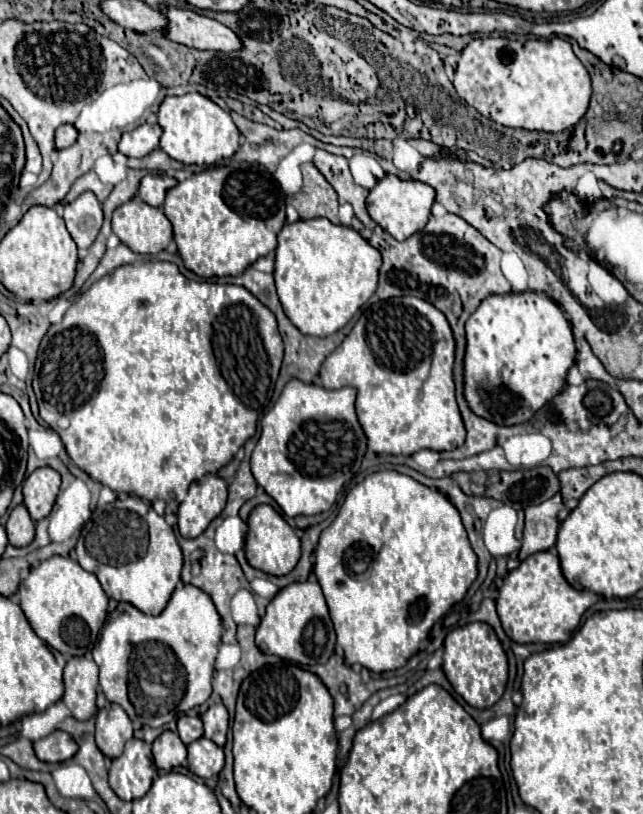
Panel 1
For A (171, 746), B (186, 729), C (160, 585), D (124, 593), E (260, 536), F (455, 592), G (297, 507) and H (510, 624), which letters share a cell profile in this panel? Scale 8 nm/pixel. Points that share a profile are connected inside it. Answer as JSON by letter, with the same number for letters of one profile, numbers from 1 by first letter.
{"A":1,"B":2,"C":3,"D":3,"E":4,"F":5,"G":6,"H":7}

